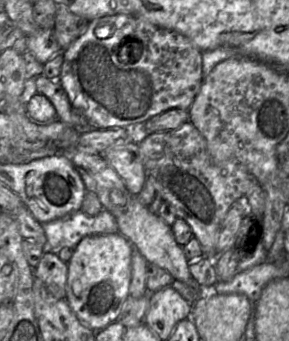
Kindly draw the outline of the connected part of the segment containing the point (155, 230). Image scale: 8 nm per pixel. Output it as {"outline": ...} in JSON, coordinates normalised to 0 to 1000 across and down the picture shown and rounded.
{"outline":[[[394,557],[381,566],[381,584],[394,610],[377,622],[401,642],[408,680],[453,710],[512,774],[536,774],[574,792],[602,821],[619,821],[682,850],[685,865],[734,862],[734,845],[692,842],[664,812],[654,795],[657,768],[640,754],[633,724],[609,710],[592,663],[578,660],[543,628],[522,625],[467,572],[439,584],[415,560]]]}

